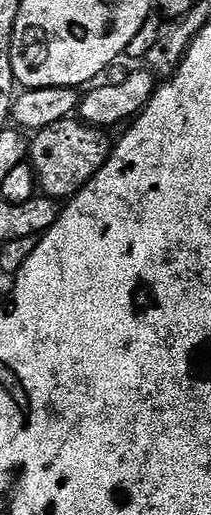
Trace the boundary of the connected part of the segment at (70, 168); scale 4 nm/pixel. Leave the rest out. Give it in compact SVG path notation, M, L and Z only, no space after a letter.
M66 118L37 130L28 147L28 159L37 176L39 190L57 201L67 200L77 194L110 157L112 139L110 141L108 136L105 130L75 118Z

